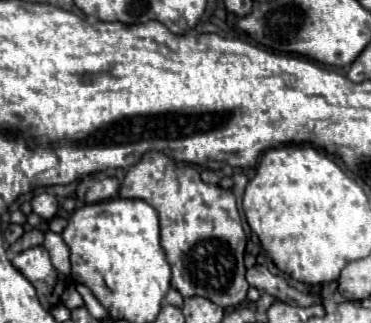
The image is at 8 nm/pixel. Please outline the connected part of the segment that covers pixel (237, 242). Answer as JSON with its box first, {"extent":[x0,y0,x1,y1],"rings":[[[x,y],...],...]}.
{"extent":[119,151,249,307],"rings":[[[149,151],[137,165],[129,169],[129,173],[121,183],[119,195],[125,199],[143,199],[157,211],[159,223],[161,223],[161,245],[173,273],[171,275],[173,289],[177,289],[183,297],[193,297],[193,295],[205,297],[217,303],[219,307],[233,307],[247,299],[249,283],[245,281],[245,265],[243,265],[247,237],[245,237],[235,195],[231,189],[221,189],[219,185],[203,183],[197,169],[189,165],[179,167],[167,155]]]}

